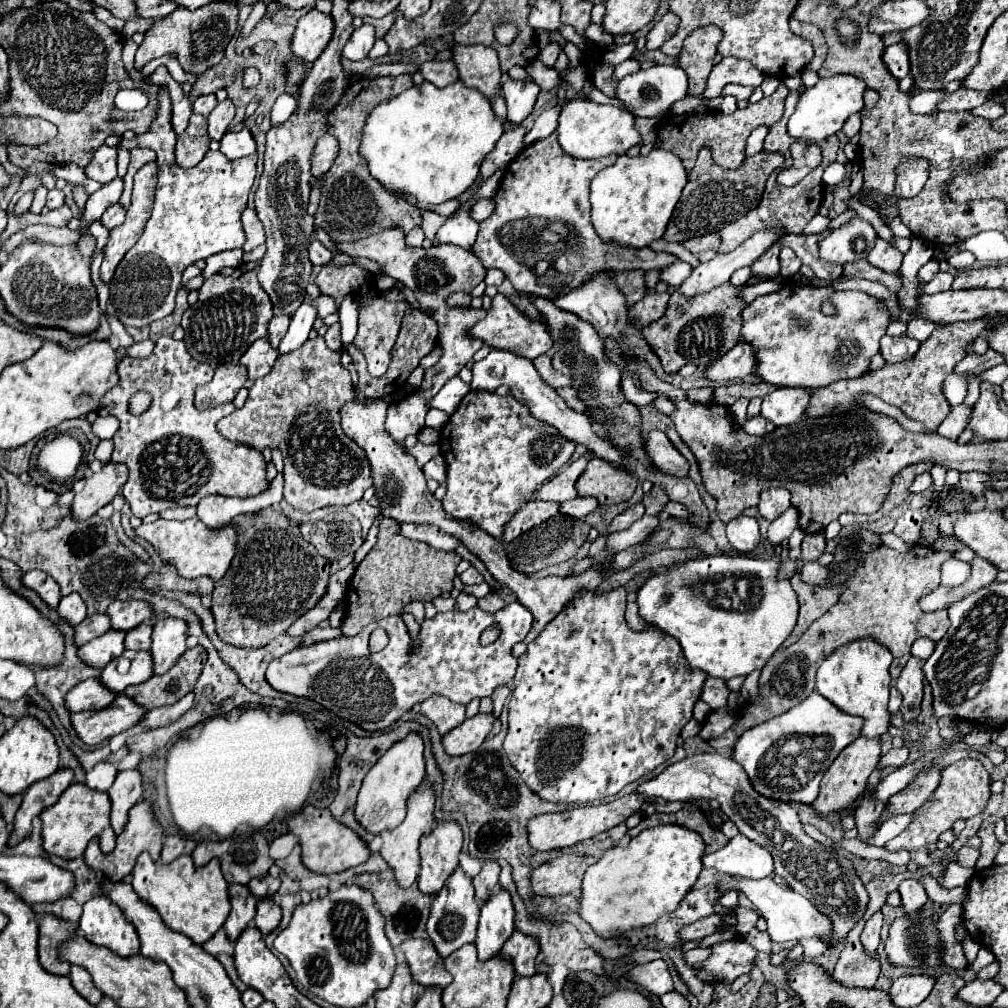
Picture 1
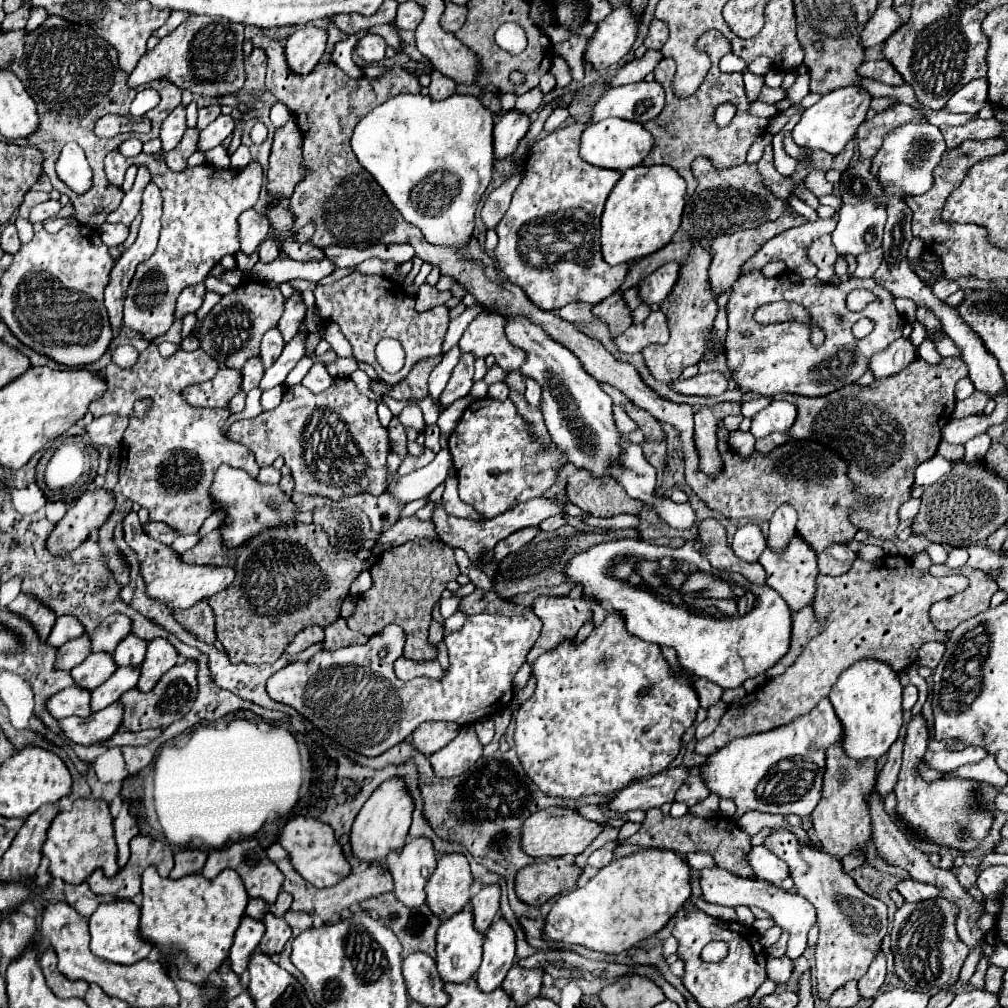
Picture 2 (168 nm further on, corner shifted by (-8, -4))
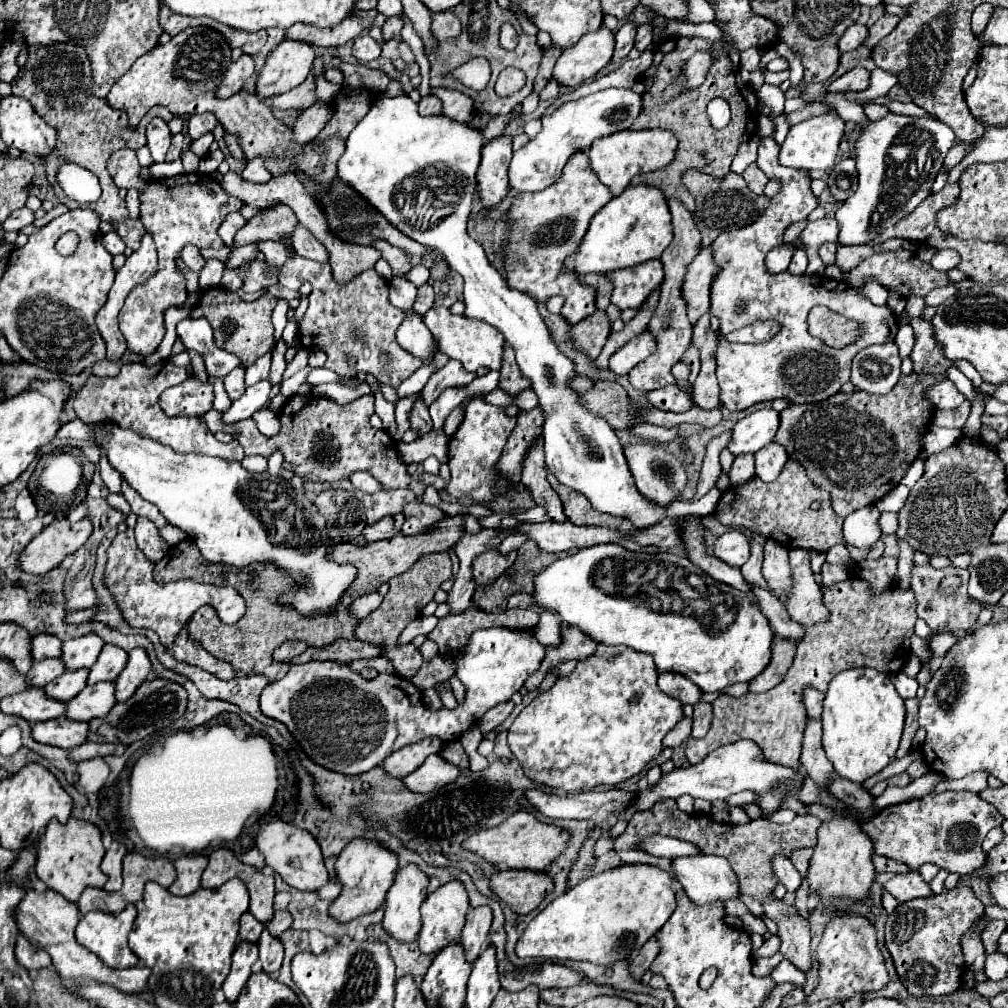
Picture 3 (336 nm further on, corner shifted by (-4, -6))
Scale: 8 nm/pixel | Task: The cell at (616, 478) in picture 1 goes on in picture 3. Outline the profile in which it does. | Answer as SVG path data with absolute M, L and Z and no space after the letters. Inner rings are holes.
M548 475L548 481L554 487L554 491L560 495L560 499L564 503L564 515L572 523L578 523L578 525L606 525L606 527L618 529L620 523L624 521L624 517L616 517L616 515L596 511L582 493L570 491L566 485L558 483L558 479L554 479L554 475Z

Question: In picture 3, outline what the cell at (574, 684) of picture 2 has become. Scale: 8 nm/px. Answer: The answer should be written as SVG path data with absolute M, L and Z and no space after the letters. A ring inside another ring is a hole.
M598 643L596 653L580 661L576 669L560 677L554 687L538 693L530 705L526 705L508 729L508 745L516 759L520 761L524 775L534 783L562 789L566 793L588 791L590 787L616 787L622 781L638 775L650 761L654 761L664 745L664 735L684 717L682 703L662 693L656 685L656 663L648 653L634 651L626 645L604 645ZM632 695L640 695L638 705L630 705Z

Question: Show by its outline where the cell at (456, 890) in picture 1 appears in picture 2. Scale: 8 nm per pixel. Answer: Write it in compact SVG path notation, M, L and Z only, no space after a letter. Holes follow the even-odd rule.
M464 909L462 913L454 915L452 919L444 921L438 929L438 945L436 945L436 965L438 965L438 973L442 977L444 983L464 983L468 979L474 977L474 973L478 971L478 965L482 961L482 941L484 935L480 935L474 929L474 919L472 919L472 911Z

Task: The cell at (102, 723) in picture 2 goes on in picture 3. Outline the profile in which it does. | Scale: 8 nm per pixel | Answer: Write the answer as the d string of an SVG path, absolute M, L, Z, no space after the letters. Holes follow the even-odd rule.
M58 717L58 719L36 723L32 727L32 735L40 743L56 745L62 749L74 749L86 741L88 729L90 725L86 721L72 721L68 717Z

